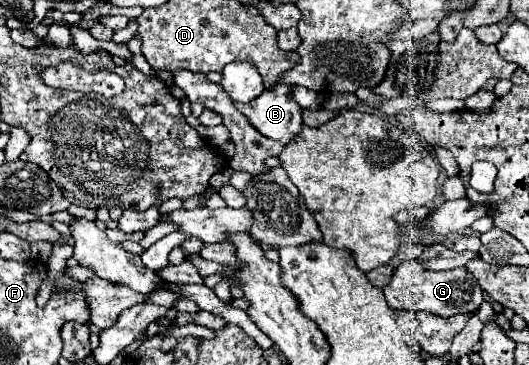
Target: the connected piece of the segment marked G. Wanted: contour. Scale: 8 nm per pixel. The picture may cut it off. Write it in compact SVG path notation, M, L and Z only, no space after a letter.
M406 261L394 271L390 283L384 287L384 297L386 303L396 311L426 311L438 317L478 311L484 301L482 289L478 287L474 275L470 275L464 267L450 271L426 271L418 261Z

